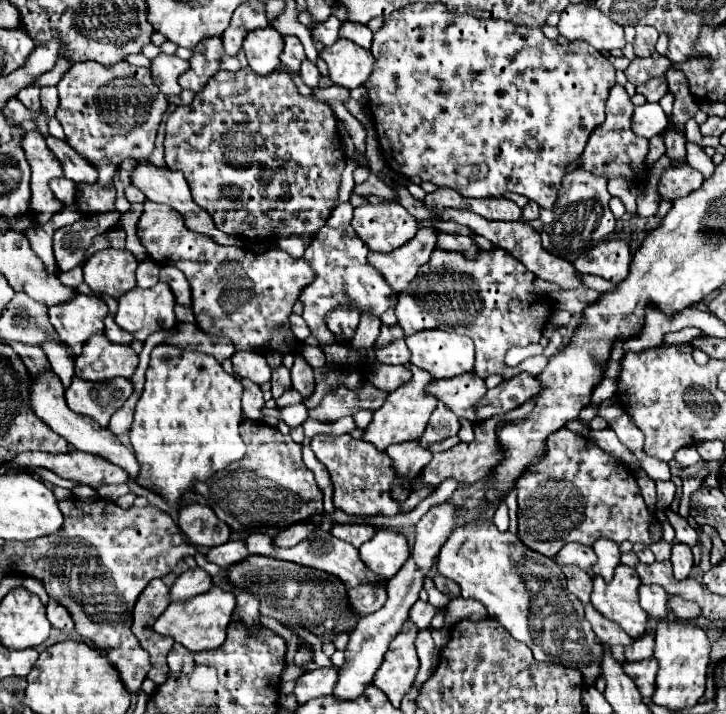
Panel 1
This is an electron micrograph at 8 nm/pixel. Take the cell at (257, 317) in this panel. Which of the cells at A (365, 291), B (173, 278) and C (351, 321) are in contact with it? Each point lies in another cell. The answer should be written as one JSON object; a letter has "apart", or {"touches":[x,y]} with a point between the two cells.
{"A":{"touches":[312,278]},"B":{"touches":[186,279]},"C":"apart"}

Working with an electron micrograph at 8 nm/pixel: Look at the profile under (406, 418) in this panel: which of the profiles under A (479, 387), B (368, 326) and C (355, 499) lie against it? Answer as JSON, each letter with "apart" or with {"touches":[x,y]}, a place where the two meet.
{"A":{"touches":[431,394]},"B":"apart","C":{"touches":[372,445]}}

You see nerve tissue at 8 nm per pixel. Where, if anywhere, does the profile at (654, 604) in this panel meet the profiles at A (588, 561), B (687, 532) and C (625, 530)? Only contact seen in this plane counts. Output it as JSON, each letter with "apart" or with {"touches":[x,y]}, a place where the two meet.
{"A":"apart","B":"apart","C":"apart"}

